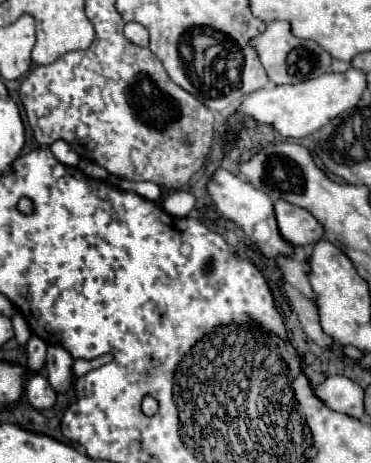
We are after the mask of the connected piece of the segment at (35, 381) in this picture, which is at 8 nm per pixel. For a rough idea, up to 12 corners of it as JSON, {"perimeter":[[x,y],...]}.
{"perimeter":[[34,374],[26,384],[26,400],[44,410],[56,402],[46,376]]}

